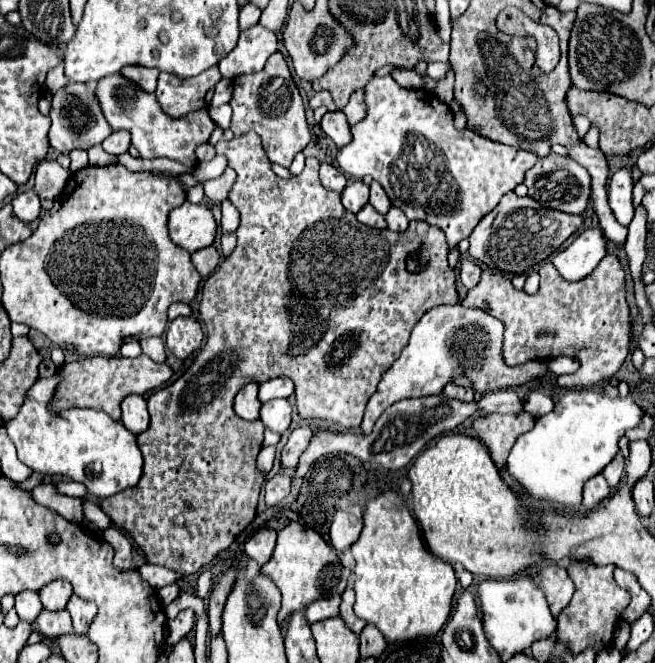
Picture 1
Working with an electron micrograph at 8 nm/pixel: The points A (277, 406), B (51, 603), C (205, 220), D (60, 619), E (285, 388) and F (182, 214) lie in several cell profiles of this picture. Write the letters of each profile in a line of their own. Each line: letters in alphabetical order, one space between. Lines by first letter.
A
B
C F
D
E

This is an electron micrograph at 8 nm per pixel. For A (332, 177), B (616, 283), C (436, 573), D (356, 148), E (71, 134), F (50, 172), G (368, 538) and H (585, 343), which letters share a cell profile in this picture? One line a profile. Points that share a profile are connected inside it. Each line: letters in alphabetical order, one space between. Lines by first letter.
A
B H
C G
D
E
F

